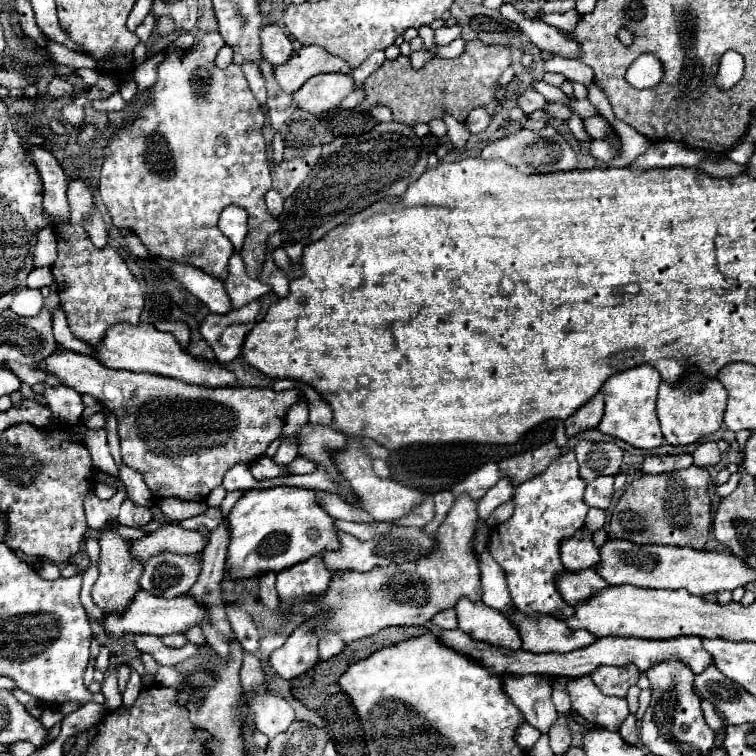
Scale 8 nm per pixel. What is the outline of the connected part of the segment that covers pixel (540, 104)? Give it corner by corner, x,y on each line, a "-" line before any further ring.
526,88
526,90
520,90
520,92
516,94
516,102
518,102
518,108
528,116
528,114
532,114
534,110
544,108
546,98
540,96
536,90

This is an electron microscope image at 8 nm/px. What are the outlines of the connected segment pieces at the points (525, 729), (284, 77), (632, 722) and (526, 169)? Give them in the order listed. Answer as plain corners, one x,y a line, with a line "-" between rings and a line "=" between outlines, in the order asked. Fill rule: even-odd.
522,722
522,724
516,728
514,740
516,740
516,744
518,744
524,752
528,752
528,750
536,744
538,738
540,738
540,730
536,730
534,726
530,726
530,724
526,724
526,722
=
302,46
292,54
288,64
276,66
276,80
286,92
296,92
306,80
324,72
350,74
352,68
346,60
328,54
322,46
=
628,714
628,718
622,722
620,730
618,730
620,738
624,738
624,742
628,742
630,746
638,744
638,724
636,724
636,716
=
544,126
542,130
518,130
514,134
508,134
502,140
496,140
488,144
482,150
482,158
500,158
508,166
516,168
524,174
536,174
536,172
556,172
556,170
574,170
576,168
576,152
570,148
570,144
564,140
564,136
554,130
552,126

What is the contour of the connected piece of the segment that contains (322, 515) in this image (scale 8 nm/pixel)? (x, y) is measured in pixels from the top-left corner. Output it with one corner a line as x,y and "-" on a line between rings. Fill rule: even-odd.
276,486
246,492
226,516
230,546
226,564
232,576
250,578
258,572
280,572
312,556
340,550
334,518
322,510
316,492
296,486

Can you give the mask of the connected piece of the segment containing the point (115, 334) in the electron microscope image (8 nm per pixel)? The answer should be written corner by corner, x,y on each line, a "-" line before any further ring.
120,322
116,326
110,326
108,332
104,334
104,340
100,340
94,346
94,358
112,370
152,372
152,374
184,380
188,384
204,384
204,386
214,386
214,388
234,384
234,374
230,370
226,370
218,362
210,364
206,360
192,358
188,352
180,348
180,344
176,342
172,334
160,332
152,324
146,324
146,322
138,322
138,324

